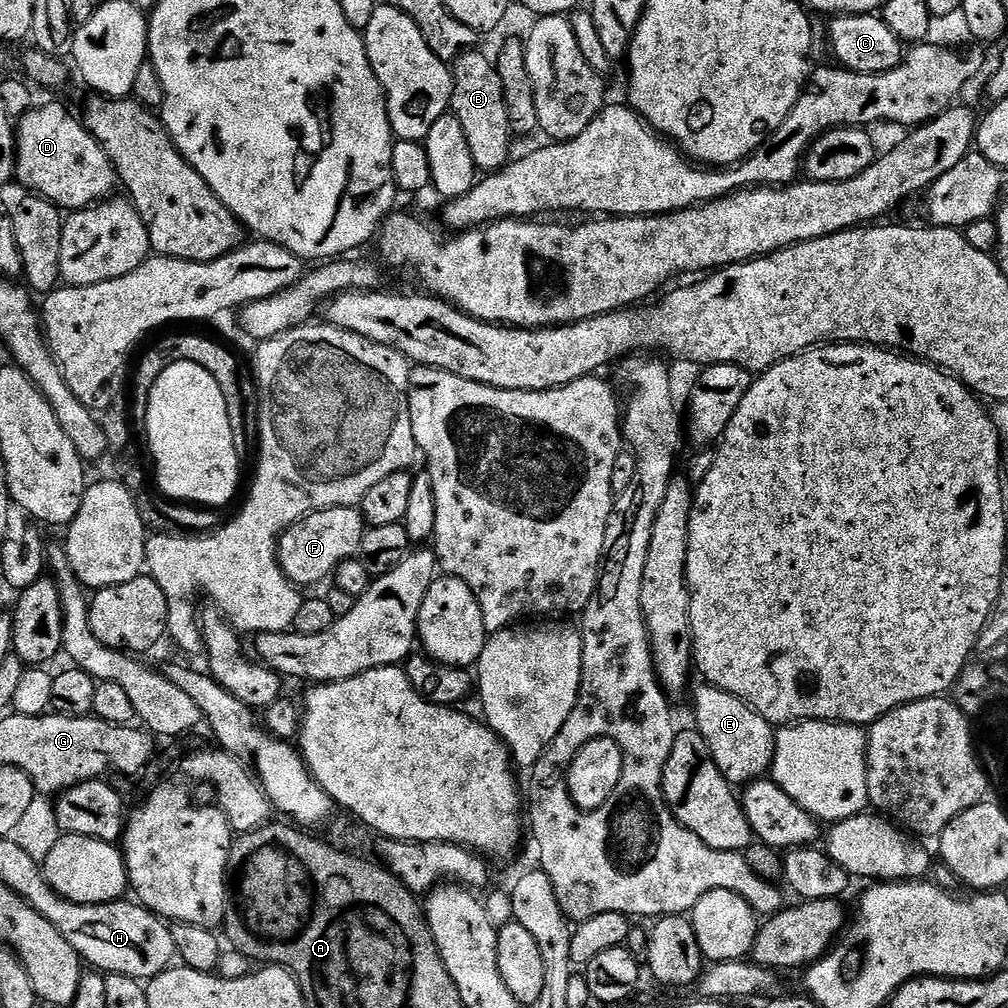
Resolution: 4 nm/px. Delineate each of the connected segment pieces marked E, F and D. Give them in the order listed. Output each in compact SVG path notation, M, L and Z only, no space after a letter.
M706 683L699 687L696 693L691 693L692 712L696 715L694 728L702 734L720 773L733 786L747 786L754 780L767 777L776 749L774 725L766 722L766 718L762 718L762 714L755 712L746 702L726 694L726 690Z
M359 507L327 508L302 517L280 535L280 544L276 548L284 577L297 586L322 583L327 576L329 579L335 573L339 564L359 557L365 531Z
M44 104L32 107L25 116L19 117L14 128L16 139L15 183L28 188L29 193L43 196L61 210L89 208L91 204L99 204L101 200L113 195L112 187L117 187L118 177L102 146L95 140L79 119L76 120L60 104Z

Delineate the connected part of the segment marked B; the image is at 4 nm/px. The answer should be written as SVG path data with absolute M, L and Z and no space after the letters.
M469 50L462 56L456 57L451 65L452 69L452 102L450 105L451 115L455 116L458 126L462 126L462 134L466 136L466 146L470 148L470 154L477 169L481 173L491 174L500 171L505 164L509 163L508 147L512 144L512 128L508 125L508 106L504 102L506 89L503 82L498 78L498 70L491 59L488 60L477 50Z

